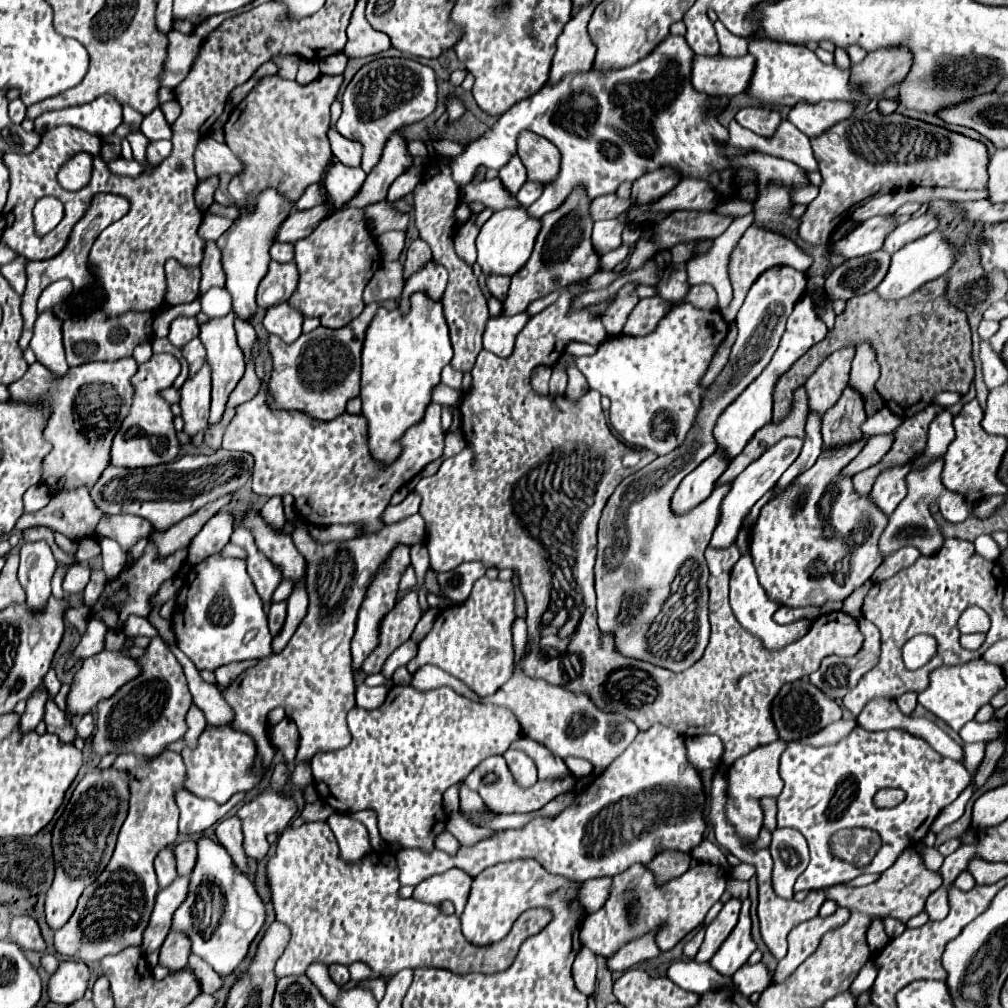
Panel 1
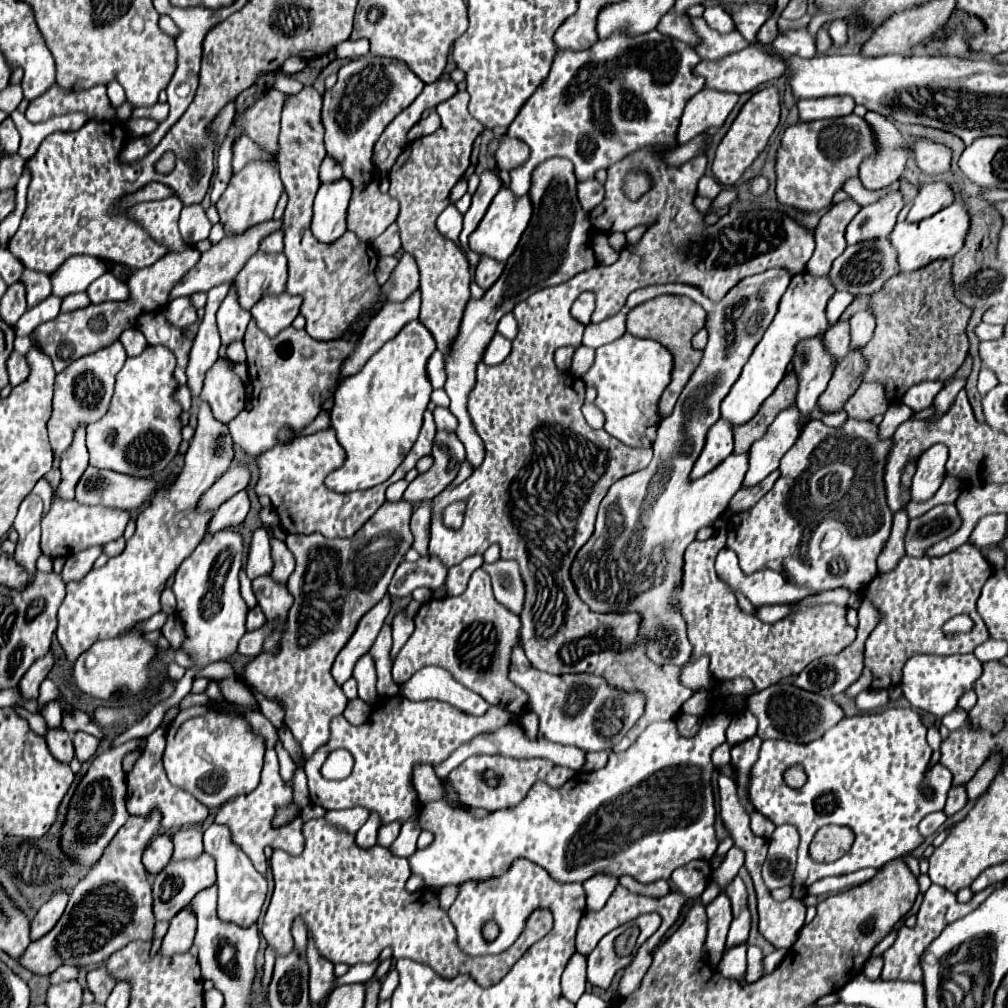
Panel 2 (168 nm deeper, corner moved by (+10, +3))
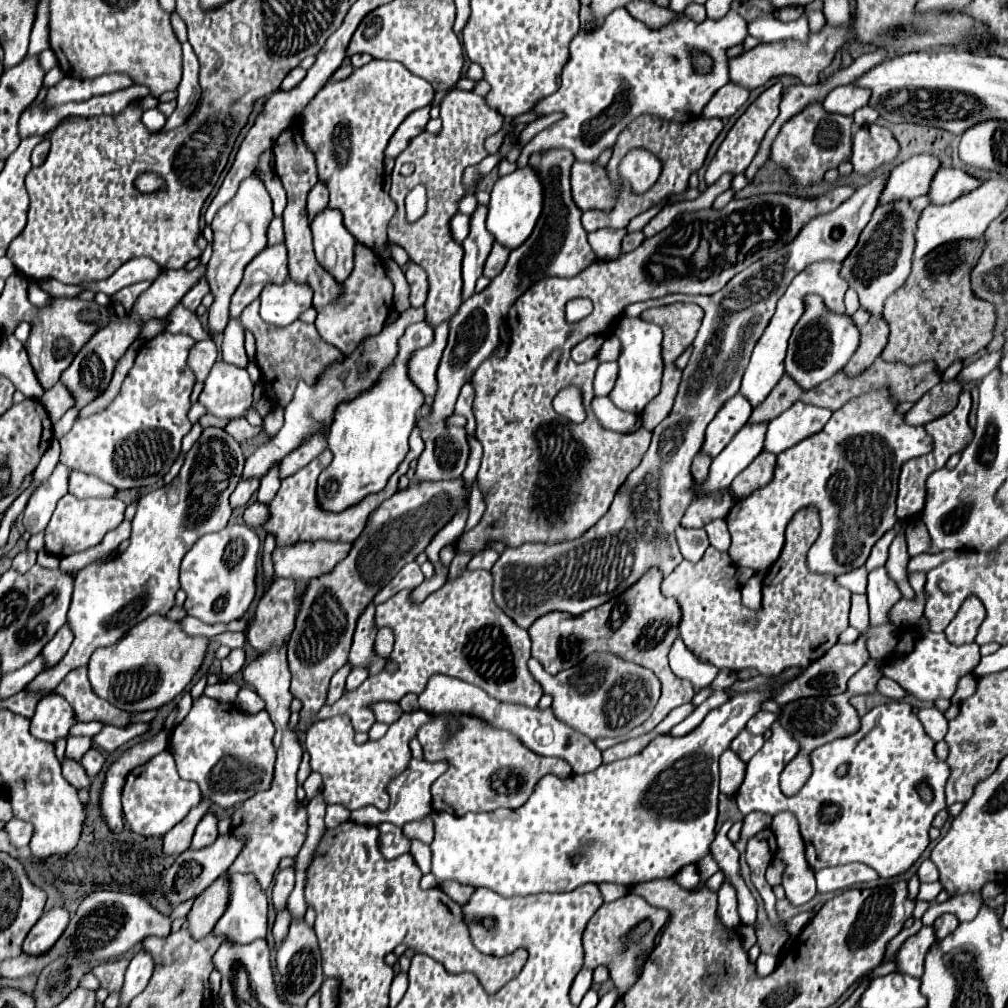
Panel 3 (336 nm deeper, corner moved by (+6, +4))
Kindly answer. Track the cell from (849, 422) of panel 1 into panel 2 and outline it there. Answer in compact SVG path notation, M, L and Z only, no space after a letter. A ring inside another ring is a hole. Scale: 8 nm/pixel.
M848 352L846 358L836 366L834 376L830 378L828 388L818 400L822 412L840 412L844 410L846 400L858 390L862 384L862 372L866 370L866 362L860 352Z

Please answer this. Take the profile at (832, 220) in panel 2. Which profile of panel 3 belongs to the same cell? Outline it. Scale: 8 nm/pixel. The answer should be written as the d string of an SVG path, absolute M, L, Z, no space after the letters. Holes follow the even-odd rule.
M866 125L852 137L852 165L860 175L874 171L880 165L892 163L900 147L892 133L880 125Z

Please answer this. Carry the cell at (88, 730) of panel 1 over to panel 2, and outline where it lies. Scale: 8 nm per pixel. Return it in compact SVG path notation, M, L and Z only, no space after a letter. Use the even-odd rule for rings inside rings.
M76 732L72 736L72 742L74 742L74 748L76 748L76 758L80 762L86 762L88 758L92 758L96 748L98 748L98 738L92 736L92 734L86 734L86 732Z

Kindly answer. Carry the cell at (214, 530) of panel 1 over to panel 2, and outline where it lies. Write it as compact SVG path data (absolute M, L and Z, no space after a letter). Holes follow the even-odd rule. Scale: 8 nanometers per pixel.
M242 490L238 492L236 496L232 496L230 500L226 500L212 516L210 524L208 524L208 530L206 530L206 536L212 536L214 532L220 532L220 530L226 530L226 528L232 528L232 526L240 526L248 514L248 508L250 508L250 502L248 502L248 494Z

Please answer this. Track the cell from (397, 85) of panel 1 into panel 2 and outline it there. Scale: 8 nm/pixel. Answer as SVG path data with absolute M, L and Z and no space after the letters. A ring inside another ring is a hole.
M366 54L362 58L350 60L344 64L338 72L338 82L332 90L324 92L324 106L322 106L322 122L326 128L324 142L328 156L334 156L342 166L344 166L344 176L352 182L352 200L348 206L348 230L358 234L364 242L374 242L398 216L398 200L394 200L388 194L382 194L378 190L378 174L374 172L374 166L370 162L372 158L372 148L384 128L404 110L408 108L414 98L422 92L424 82L402 62L392 60L392 58L378 58L372 54Z

